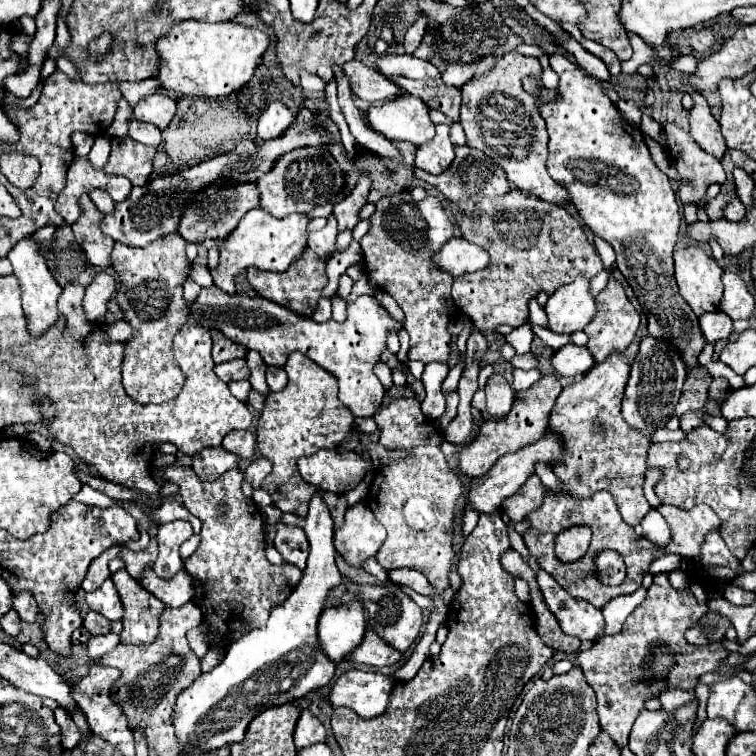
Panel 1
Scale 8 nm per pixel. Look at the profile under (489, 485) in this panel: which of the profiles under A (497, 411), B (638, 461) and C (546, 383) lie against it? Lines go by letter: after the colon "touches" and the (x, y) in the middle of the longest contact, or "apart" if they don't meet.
A: apart
B: touches (560, 443)
C: touches (509, 453)

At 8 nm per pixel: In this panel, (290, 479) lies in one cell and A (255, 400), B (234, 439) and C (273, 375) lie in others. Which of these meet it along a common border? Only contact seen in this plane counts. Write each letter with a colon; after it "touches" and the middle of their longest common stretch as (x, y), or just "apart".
A: touches (264, 403)
B: touches (255, 440)
C: touches (285, 385)

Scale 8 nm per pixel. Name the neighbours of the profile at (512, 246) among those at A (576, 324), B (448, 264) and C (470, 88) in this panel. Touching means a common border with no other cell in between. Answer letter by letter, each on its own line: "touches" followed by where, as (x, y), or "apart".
A: touches (570, 283)
B: touches (480, 247)
C: touches (536, 196)

